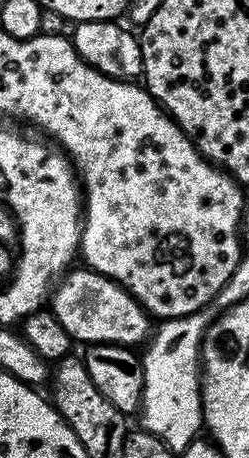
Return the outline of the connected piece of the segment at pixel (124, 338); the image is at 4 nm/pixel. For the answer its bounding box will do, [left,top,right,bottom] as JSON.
[50,267,150,347]

